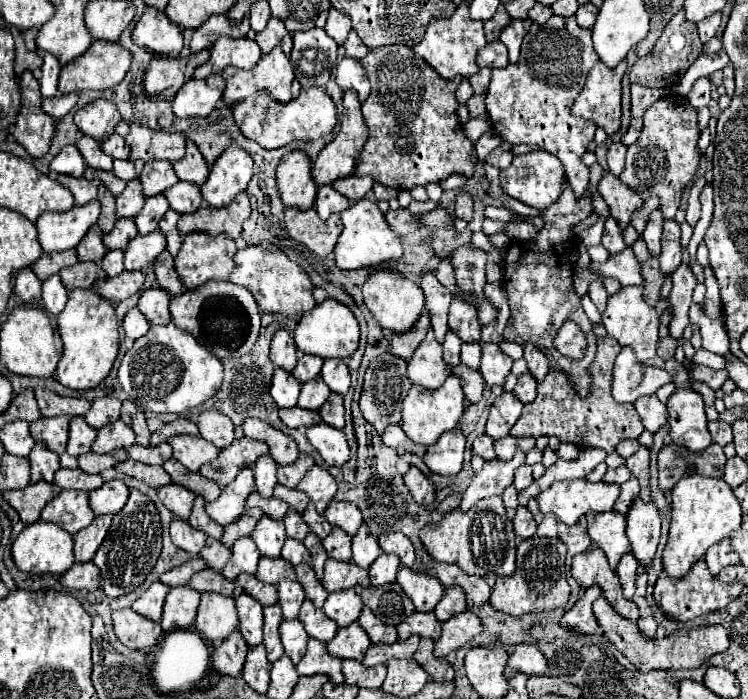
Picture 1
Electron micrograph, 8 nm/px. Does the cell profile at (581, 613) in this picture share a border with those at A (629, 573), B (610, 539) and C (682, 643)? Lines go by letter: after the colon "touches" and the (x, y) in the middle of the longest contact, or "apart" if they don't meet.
A: apart
B: apart
C: touches (594, 614)

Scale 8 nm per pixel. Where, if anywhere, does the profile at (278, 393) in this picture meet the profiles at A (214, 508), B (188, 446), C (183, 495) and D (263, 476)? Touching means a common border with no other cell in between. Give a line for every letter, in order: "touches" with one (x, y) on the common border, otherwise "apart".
A: apart
B: apart
C: apart
D: apart

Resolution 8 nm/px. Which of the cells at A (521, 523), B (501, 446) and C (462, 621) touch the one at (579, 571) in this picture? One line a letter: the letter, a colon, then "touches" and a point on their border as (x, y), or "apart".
A: apart
B: apart
C: apart

